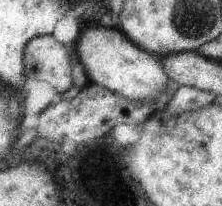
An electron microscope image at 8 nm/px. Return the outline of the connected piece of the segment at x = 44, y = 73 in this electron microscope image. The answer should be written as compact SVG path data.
M52 33L30 39L23 50L27 79L41 80L63 94L74 83L71 75L74 62L70 52Z

